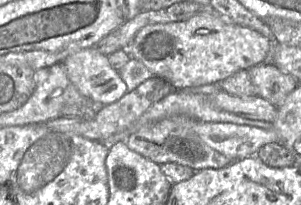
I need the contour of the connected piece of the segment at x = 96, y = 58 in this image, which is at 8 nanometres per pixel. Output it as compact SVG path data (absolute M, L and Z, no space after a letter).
M93 47L68 55L62 63L69 80L94 104L107 105L128 93L119 71L111 67L106 55Z

